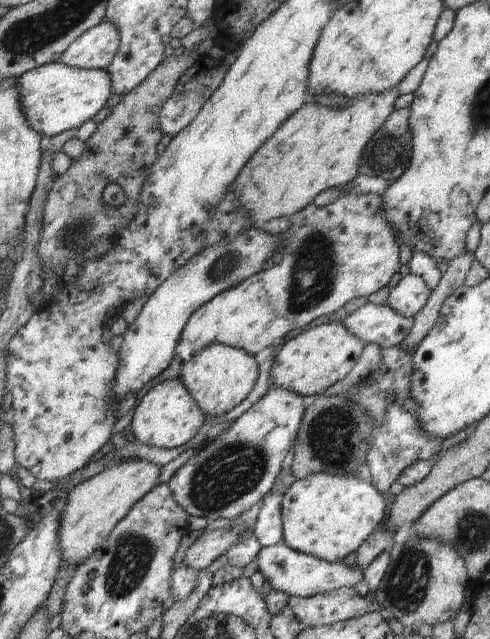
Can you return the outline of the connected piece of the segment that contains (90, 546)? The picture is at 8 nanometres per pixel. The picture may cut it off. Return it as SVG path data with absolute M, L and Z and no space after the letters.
M126 460L68 490L57 530L61 560L77 567L92 556L92 553L96 553L136 501L146 496L158 484L161 468L146 460Z

